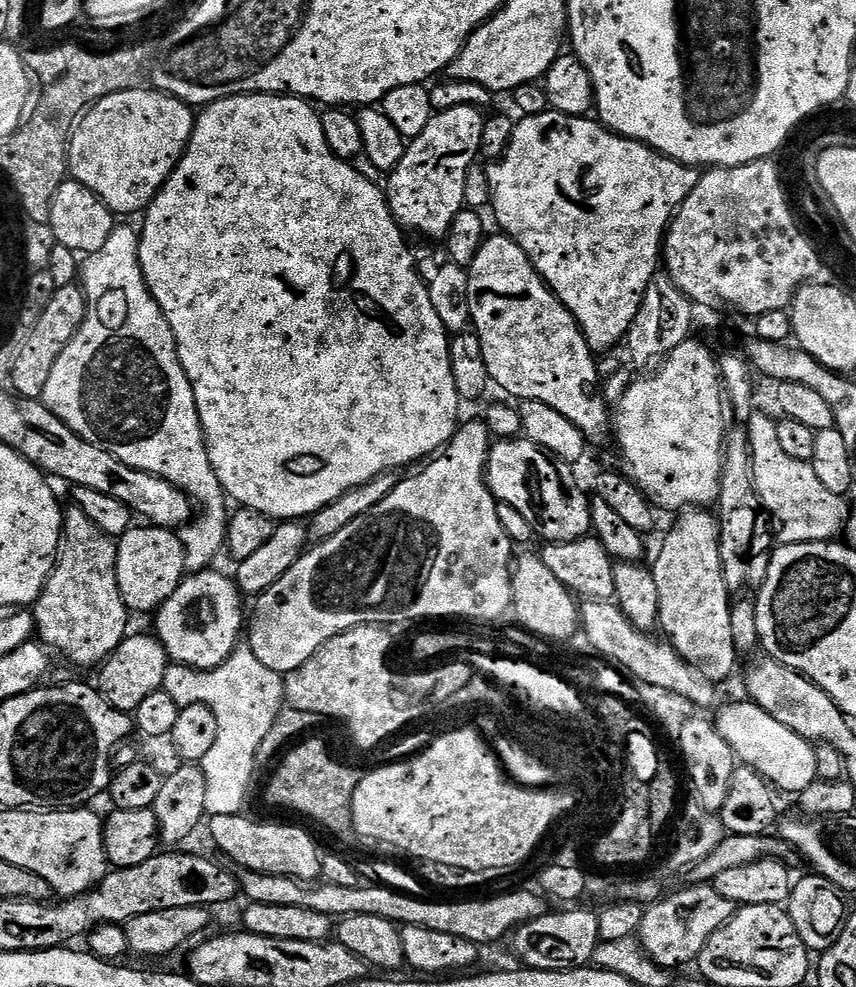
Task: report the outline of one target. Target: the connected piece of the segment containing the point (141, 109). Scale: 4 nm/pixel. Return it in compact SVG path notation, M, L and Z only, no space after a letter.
M137 86L110 94L92 105L80 117L68 142L68 171L71 179L77 180L90 190L117 217L143 213L152 199L159 194L170 174L184 157L186 146L196 125L193 109L177 96Z

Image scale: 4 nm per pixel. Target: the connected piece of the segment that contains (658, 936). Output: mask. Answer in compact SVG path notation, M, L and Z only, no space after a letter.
M693 883L691 887L680 888L673 896L665 895L649 903L642 918L642 926L638 933L639 942L649 959L662 969L673 970L672 968L678 967L679 964L688 964L691 960L692 963L699 961L706 942L710 942L712 935L722 930L722 926L726 926L726 922L730 922L730 918L736 913L738 906L730 902L730 898L722 898L722 894L718 894L718 890L711 883Z

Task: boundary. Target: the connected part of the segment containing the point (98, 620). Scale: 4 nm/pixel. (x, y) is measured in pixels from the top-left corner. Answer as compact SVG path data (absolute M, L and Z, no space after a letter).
M69 507L64 512L64 531L60 541L60 555L56 558L56 567L44 584L44 593L34 605L34 632L39 643L53 653L61 652L72 664L80 668L88 668L91 664L103 665L112 655L112 651L129 635L128 619L130 613L122 602L122 594L118 590L116 577L116 545L117 541L107 536L80 508Z

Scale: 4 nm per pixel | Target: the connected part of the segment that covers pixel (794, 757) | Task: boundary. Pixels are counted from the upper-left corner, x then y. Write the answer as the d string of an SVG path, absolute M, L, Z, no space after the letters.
M751 702L728 704L714 716L716 729L726 738L730 750L743 767L753 768L764 777L773 789L799 794L806 791L818 779L816 775L816 750L809 741L804 740L790 726L770 718L766 710Z

